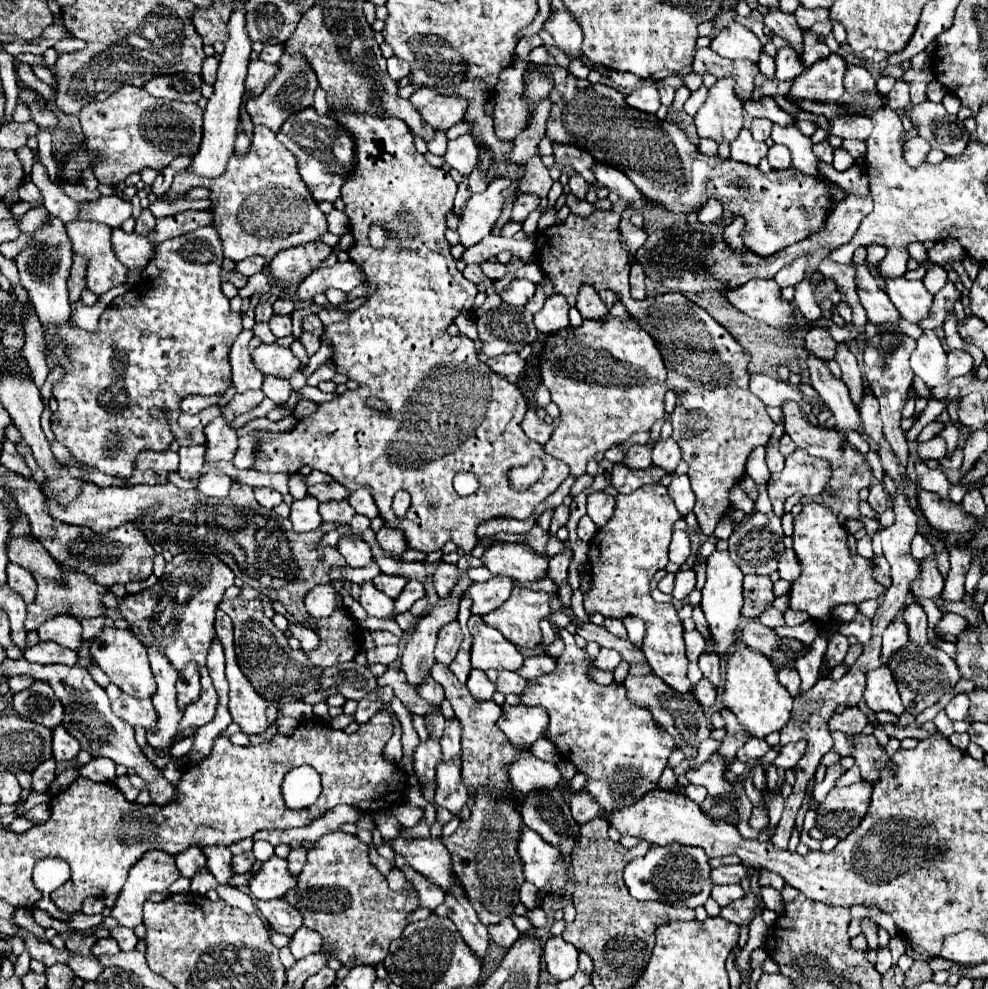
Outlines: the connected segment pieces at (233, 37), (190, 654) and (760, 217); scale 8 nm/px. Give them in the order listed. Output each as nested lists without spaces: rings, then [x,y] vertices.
[[[234,6],[234,14],[228,22],[230,38],[226,42],[226,50],[224,50],[222,62],[218,66],[214,94],[210,96],[208,106],[204,110],[202,144],[190,166],[190,170],[194,170],[194,174],[198,174],[198,176],[206,176],[206,178],[220,176],[222,170],[226,170],[226,162],[228,162],[230,154],[234,154],[234,138],[236,138],[236,126],[238,126],[238,112],[240,112],[240,104],[242,104],[242,96],[244,96],[246,66],[248,66],[248,58],[252,52],[252,42],[250,42],[250,38],[246,38],[246,30],[244,30],[244,14],[246,12],[240,10],[240,6]]]
[[[178,554],[172,558],[172,562],[166,564],[164,574],[158,578],[158,582],[138,594],[128,594],[122,598],[118,612],[128,622],[130,628],[138,628],[144,636],[142,644],[160,648],[160,652],[170,660],[170,664],[176,668],[176,672],[182,672],[186,662],[194,660],[198,668],[206,666],[206,654],[214,640],[214,612],[222,600],[222,594],[234,584],[234,572],[222,564],[212,554]]]
[[[542,66],[542,70],[546,70],[546,74],[550,74],[556,82],[552,90],[554,110],[550,112],[546,136],[552,142],[570,142],[590,152],[598,162],[606,162],[608,166],[622,170],[646,198],[662,204],[666,210],[674,214],[688,214],[692,210],[702,208],[708,198],[716,198],[724,206],[724,218],[742,216],[746,220],[742,240],[758,256],[774,254],[794,242],[800,242],[802,238],[808,238],[810,234],[818,232],[824,226],[828,214],[826,214],[826,186],[822,186],[822,182],[804,178],[804,174],[798,174],[798,170],[792,168],[772,170],[768,174],[762,174],[754,166],[746,166],[734,160],[722,160],[720,156],[716,158],[704,156],[698,152],[696,146],[690,144],[686,134],[676,124],[660,122],[654,114],[642,114],[630,110],[626,106],[624,96],[618,90],[604,84],[592,86],[588,80],[578,80],[566,68],[560,66]]]

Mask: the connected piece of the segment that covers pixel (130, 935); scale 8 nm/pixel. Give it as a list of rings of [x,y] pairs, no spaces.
[[[122,926],[112,928],[112,930],[110,930],[110,936],[118,942],[120,950],[124,950],[124,952],[134,950],[134,946],[138,944],[138,938],[136,938],[134,930],[130,930],[130,928],[122,928]]]

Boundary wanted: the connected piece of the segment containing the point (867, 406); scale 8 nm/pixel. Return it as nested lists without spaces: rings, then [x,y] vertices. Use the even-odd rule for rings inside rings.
[[[864,390],[864,396],[862,396],[862,402],[860,402],[860,416],[864,420],[864,428],[866,430],[872,430],[876,438],[884,438],[880,434],[882,430],[882,422],[880,422],[880,414],[878,414],[878,400],[874,398],[874,394],[870,390]]]

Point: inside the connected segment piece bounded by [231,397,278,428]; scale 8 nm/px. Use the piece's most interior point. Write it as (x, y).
(266, 405)

